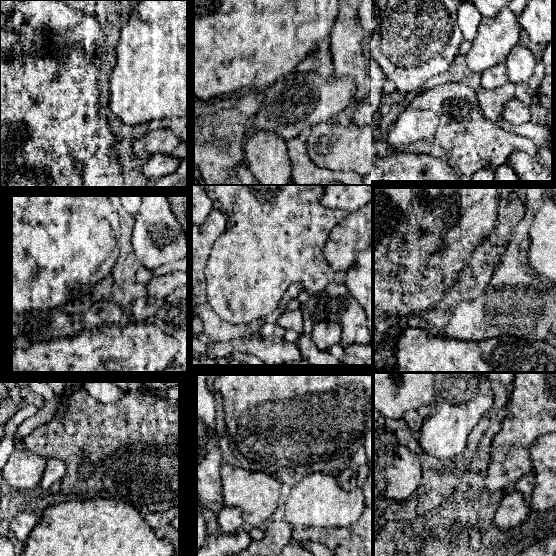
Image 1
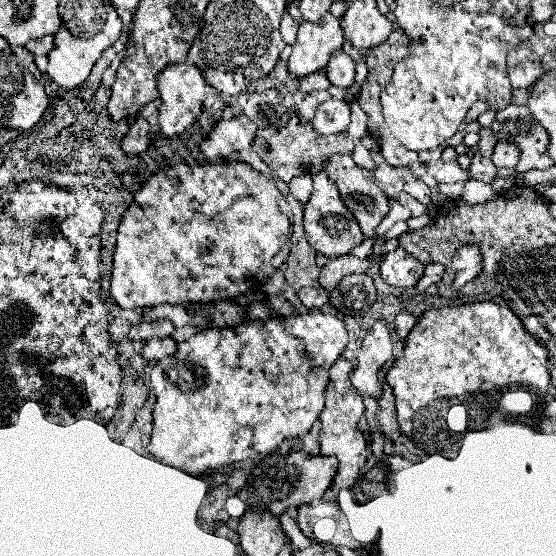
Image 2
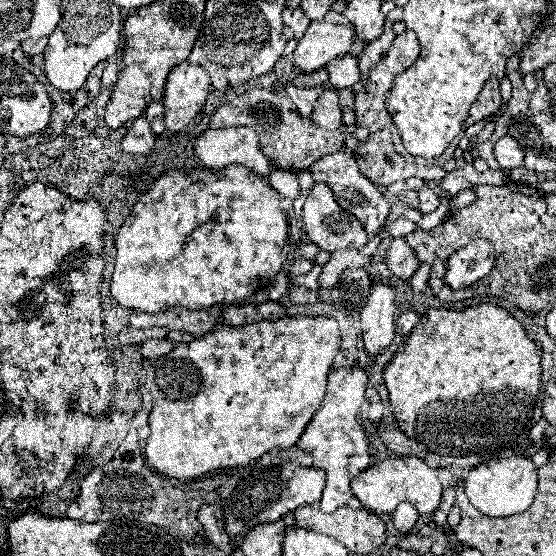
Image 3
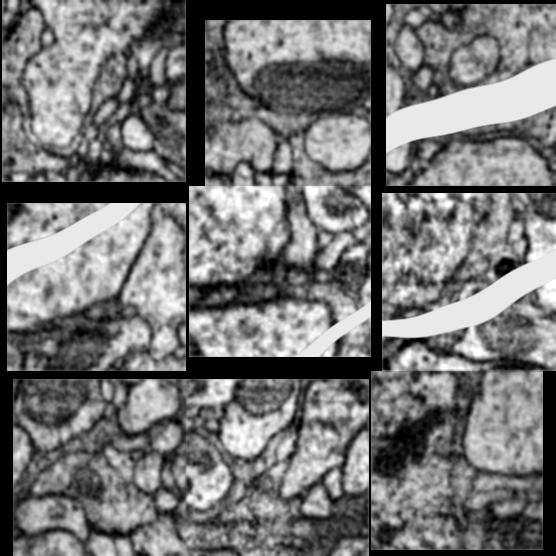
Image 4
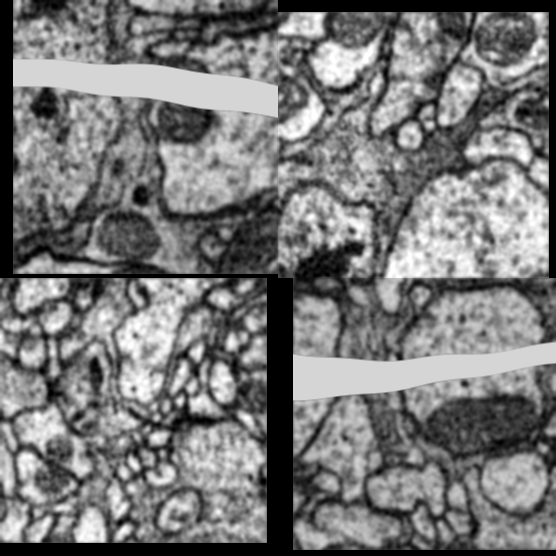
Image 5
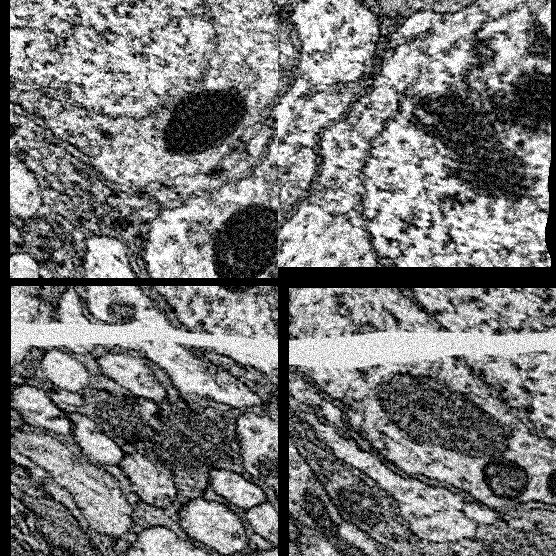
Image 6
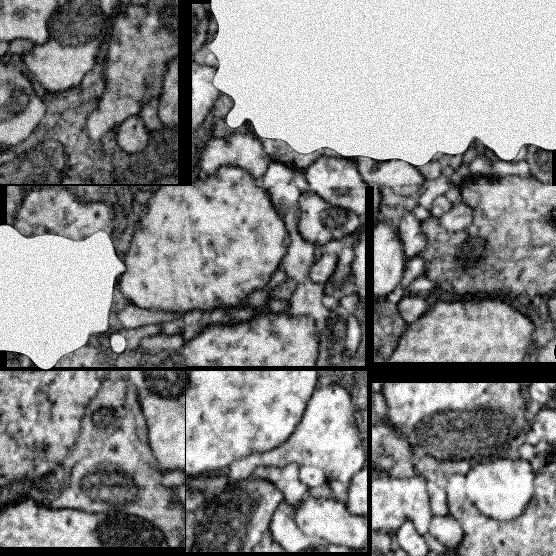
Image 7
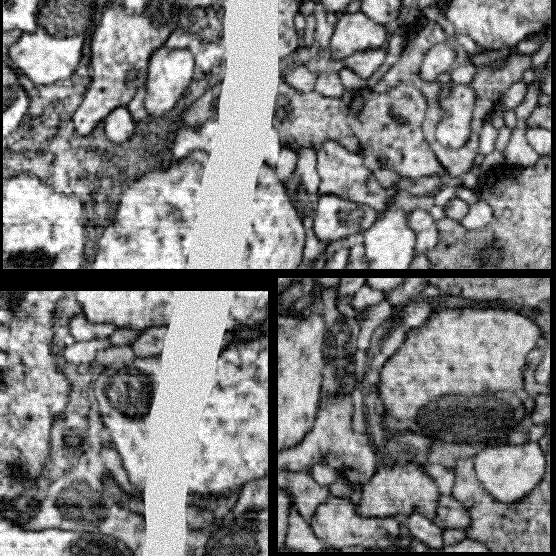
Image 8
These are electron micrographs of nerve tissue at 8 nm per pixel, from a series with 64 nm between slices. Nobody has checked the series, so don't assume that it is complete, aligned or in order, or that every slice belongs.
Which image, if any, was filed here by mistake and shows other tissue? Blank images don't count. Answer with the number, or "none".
6

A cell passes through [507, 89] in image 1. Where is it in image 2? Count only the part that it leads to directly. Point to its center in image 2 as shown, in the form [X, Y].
[308, 102]

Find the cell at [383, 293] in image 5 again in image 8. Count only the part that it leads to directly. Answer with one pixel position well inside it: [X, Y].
[389, 241]

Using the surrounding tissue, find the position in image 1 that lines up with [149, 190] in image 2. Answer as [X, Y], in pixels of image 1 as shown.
[150, 5]

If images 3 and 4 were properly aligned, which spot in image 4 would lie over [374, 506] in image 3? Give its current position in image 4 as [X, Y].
[212, 165]

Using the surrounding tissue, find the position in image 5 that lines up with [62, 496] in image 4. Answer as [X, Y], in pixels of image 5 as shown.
[510, 128]

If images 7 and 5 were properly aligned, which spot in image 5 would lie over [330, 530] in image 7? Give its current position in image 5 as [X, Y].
[348, 531]

